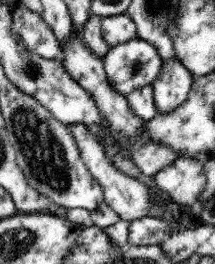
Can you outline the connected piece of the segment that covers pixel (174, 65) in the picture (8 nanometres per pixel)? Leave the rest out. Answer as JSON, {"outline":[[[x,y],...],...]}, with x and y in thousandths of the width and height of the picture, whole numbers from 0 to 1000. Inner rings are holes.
{"outline":[[[814,216],[753,242],[749,273],[702,333],[730,432],[823,413],[865,375],[907,292]]]}

